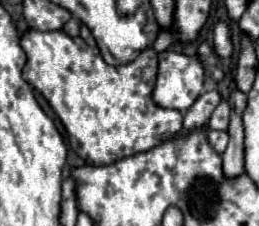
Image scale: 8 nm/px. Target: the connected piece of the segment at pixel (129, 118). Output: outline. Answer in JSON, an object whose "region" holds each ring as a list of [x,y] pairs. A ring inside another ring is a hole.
{"region":[[[28,31],[22,39],[22,47],[28,55],[24,67],[24,79],[36,87],[50,107],[56,111],[60,121],[66,127],[70,147],[88,163],[88,165],[110,165],[118,159],[150,151],[152,147],[164,143],[182,129],[182,115],[176,109],[162,109],[152,101],[152,89],[158,73],[158,55],[154,49],[144,49],[140,55],[124,65],[112,67],[104,63],[96,47],[86,45],[80,37],[68,37],[64,31]]]}

